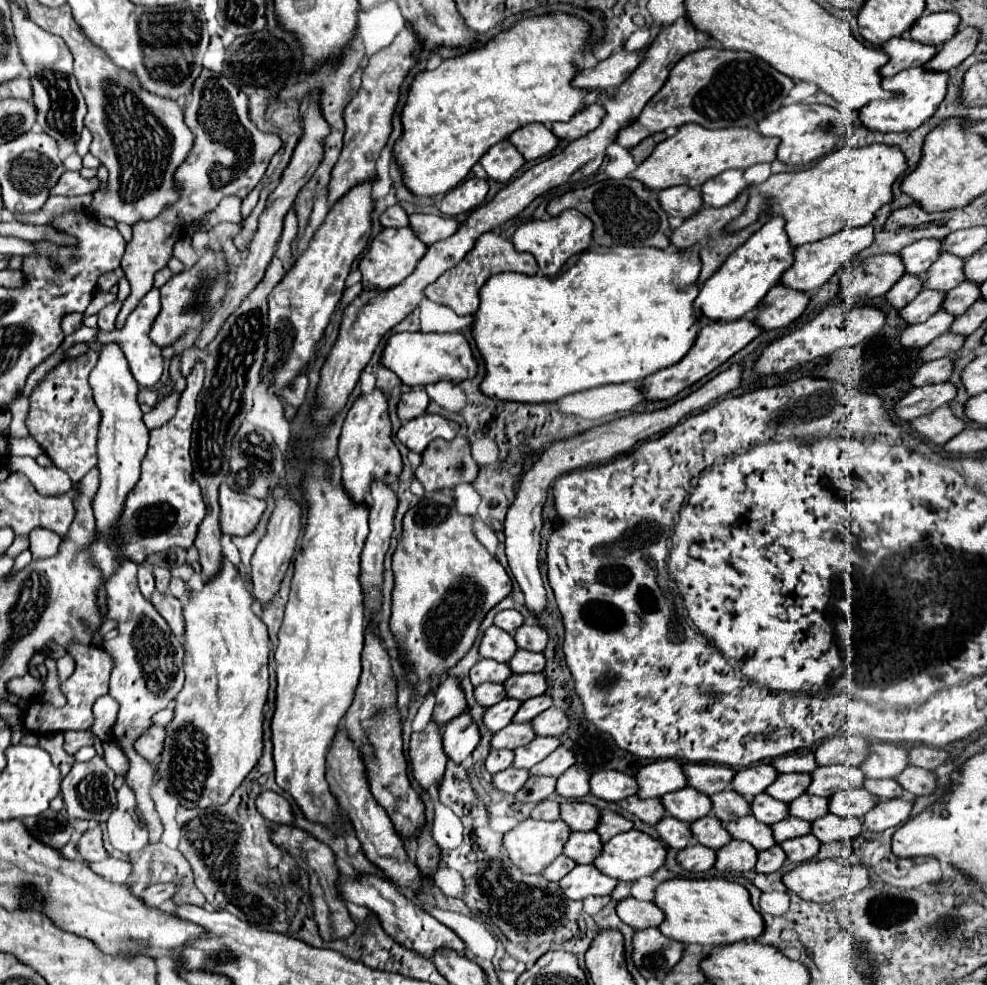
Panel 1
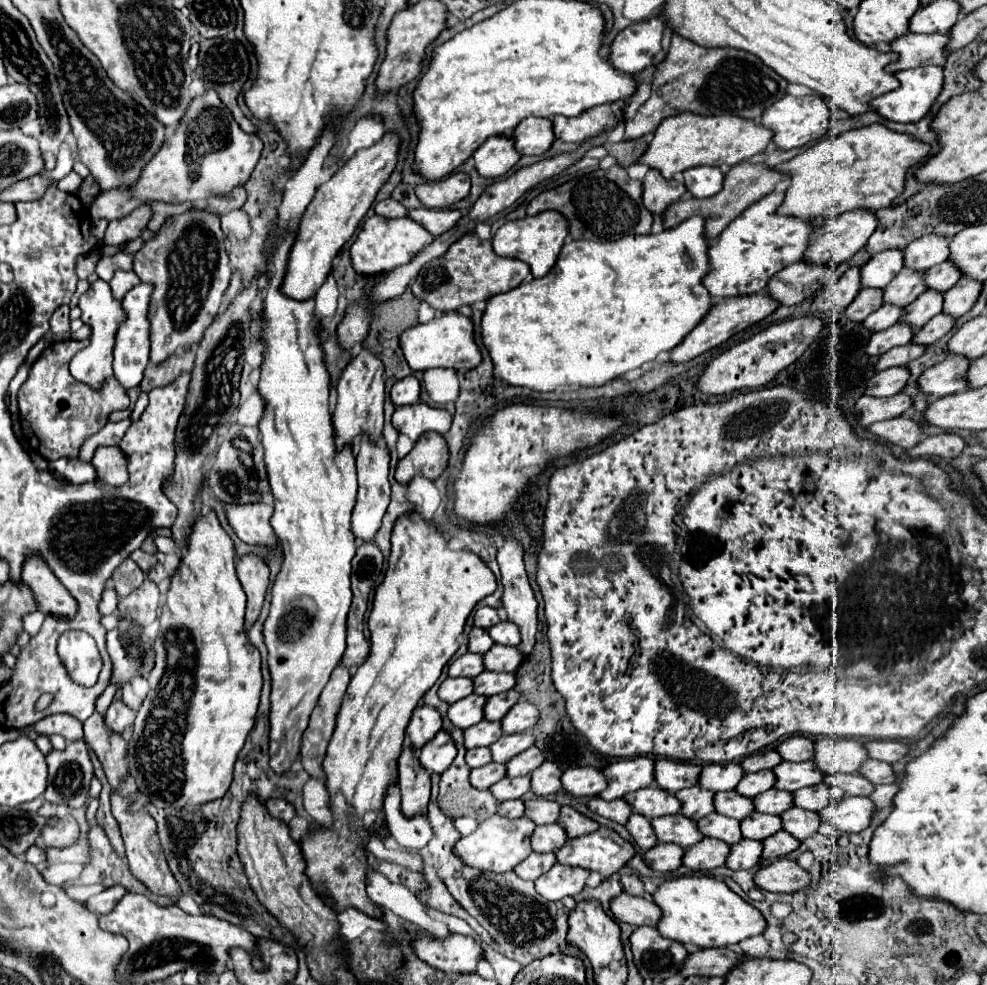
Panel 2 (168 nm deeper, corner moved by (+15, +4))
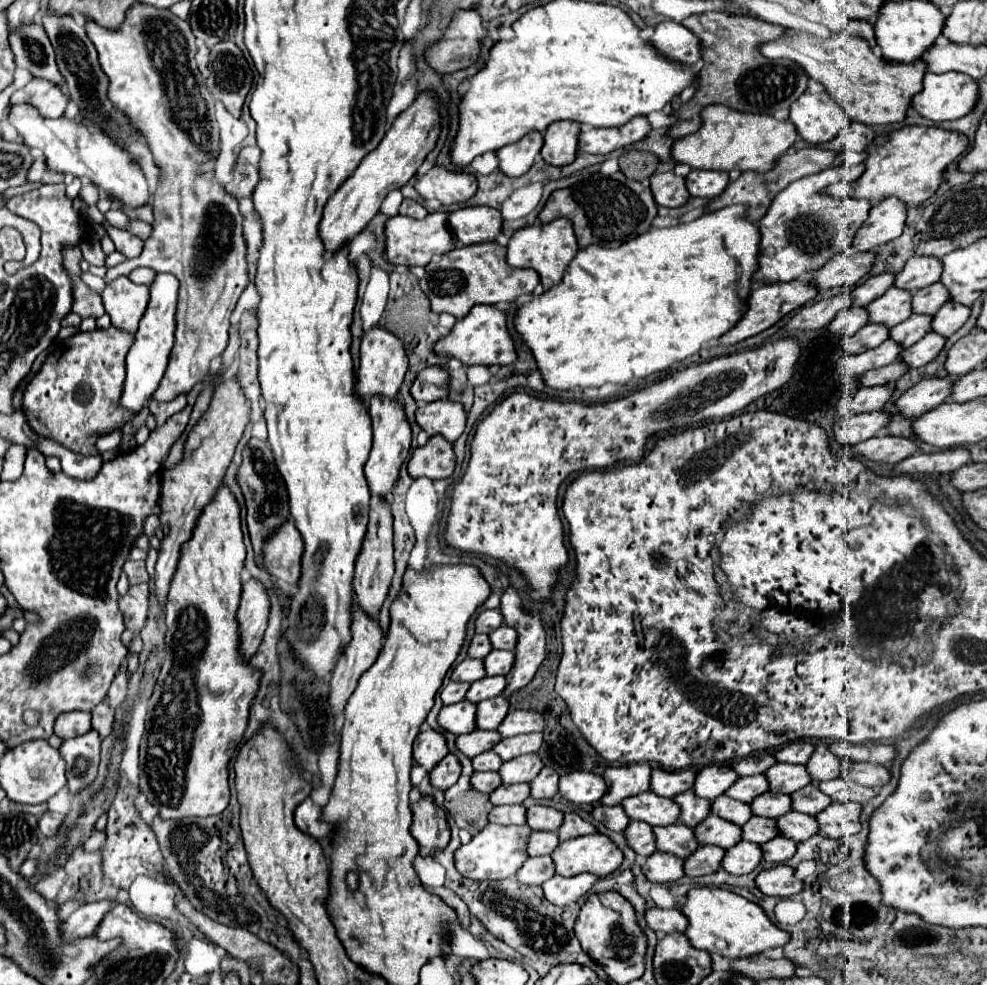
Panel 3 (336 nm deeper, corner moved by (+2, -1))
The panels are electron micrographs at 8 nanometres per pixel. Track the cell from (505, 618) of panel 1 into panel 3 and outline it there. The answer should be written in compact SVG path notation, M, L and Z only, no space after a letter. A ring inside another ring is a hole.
M497 609L491 611L483 611L477 615L475 619L475 633L491 633L493 629L497 629L503 623L503 617Z

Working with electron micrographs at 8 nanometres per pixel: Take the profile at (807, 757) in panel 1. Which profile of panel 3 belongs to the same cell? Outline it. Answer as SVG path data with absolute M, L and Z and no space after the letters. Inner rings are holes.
M757 753L757 755L745 757L741 761L733 761L731 767L733 767L733 771L737 771L743 777L743 775L765 773L773 763L775 763L775 757L771 753Z

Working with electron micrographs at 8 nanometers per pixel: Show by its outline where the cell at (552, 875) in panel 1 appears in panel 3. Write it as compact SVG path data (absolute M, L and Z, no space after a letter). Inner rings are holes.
M533 857L533 859L527 859L525 865L517 871L517 881L521 883L527 883L527 885L541 885L545 883L545 879L551 879L555 875L555 867L553 867L553 861L551 857Z

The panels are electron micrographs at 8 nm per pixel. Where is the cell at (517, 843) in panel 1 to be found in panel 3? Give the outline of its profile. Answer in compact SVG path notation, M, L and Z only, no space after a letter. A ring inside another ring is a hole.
M485 825L485 829L481 829L469 843L461 845L455 851L455 869L467 877L467 879L475 879L475 881L487 881L487 879L507 879L511 875L517 873L517 869L523 865L523 861L527 859L525 853L525 845L527 845L527 837L529 837L531 829L527 825Z

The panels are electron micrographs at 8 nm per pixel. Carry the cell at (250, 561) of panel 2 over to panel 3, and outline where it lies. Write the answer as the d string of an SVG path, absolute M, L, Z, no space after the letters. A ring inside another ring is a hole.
M249 579L243 585L241 603L237 609L237 623L241 633L241 657L251 659L261 645L269 615L269 595L261 581Z

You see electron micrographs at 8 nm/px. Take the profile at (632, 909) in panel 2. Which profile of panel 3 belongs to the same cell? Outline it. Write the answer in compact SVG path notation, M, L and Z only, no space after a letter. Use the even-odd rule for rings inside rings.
M651 907L645 913L647 925L657 931L657 933L675 933L675 931L685 931L689 921L687 917L679 911L679 909L659 909L659 907Z

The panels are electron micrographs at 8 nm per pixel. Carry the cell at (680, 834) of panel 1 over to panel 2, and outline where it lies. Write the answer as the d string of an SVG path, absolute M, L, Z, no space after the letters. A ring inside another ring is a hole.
M632 814L630 820L626 822L626 828L630 830L630 834L634 836L634 842L646 852L650 850L652 846L656 846L656 834L652 832L652 824L646 816L640 816L640 814Z

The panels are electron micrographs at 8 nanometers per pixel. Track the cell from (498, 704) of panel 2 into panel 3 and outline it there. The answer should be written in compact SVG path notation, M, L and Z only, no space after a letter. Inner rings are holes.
M493 697L489 701L477 703L477 729L497 729L509 711L509 701L505 697Z

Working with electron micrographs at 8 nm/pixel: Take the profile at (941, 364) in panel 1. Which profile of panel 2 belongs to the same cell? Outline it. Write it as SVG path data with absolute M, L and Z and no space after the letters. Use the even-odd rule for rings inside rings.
M894 366L888 370L876 372L868 380L866 394L870 394L870 396L894 396L906 386L908 378L910 378L910 370L904 366Z

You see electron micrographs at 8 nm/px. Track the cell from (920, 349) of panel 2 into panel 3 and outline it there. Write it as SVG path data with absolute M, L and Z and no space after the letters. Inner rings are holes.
M895 361L891 365L881 367L881 369L871 369L869 373L863 373L861 379L859 379L859 383L861 383L861 387L889 385L889 383L895 383L905 371L907 371L907 367L901 361Z

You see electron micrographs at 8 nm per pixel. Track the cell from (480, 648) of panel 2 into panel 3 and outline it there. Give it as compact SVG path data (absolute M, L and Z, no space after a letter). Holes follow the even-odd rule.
M473 635L471 643L469 643L469 647L467 647L467 657L485 659L489 651L491 651L491 643L489 643L487 635Z

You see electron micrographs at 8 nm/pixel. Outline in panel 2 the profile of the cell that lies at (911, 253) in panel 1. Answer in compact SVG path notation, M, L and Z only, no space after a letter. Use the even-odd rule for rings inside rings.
M898 248L878 252L862 266L862 286L884 288L904 268L904 252Z

